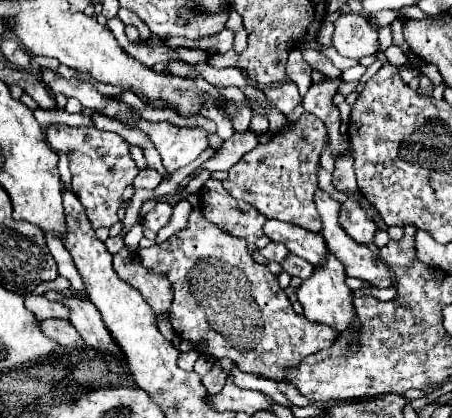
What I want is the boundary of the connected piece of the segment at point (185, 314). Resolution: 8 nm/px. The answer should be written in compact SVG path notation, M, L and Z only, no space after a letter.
M199 209L191 211L181 237L173 235L137 253L145 267L167 275L175 289L171 305L175 333L193 343L203 339L211 357L227 357L245 373L279 381L283 367L301 363L307 355L335 343L335 333L329 327L311 323L293 311L277 277L253 261L245 239L223 235L223 231L203 219Z

